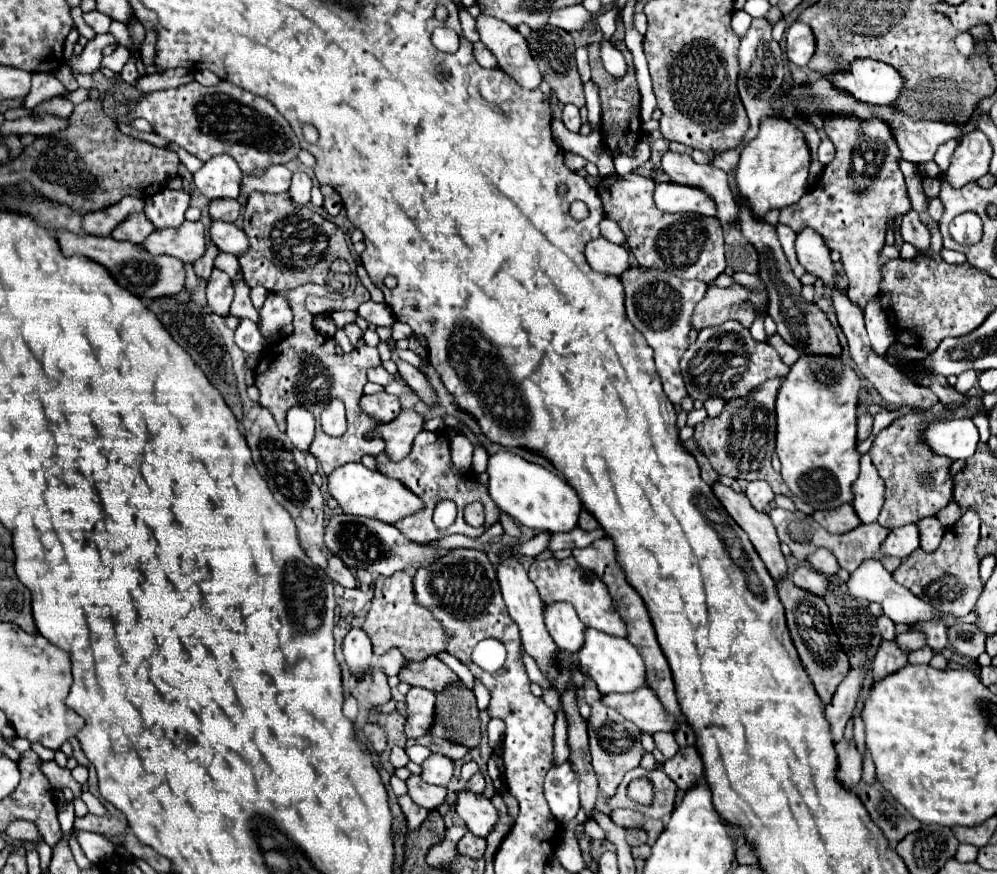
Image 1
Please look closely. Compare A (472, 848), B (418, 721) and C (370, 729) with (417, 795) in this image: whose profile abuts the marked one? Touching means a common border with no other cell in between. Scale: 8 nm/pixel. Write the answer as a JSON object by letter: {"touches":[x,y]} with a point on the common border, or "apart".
{"A":"apart","B":"apart","C":"apart"}

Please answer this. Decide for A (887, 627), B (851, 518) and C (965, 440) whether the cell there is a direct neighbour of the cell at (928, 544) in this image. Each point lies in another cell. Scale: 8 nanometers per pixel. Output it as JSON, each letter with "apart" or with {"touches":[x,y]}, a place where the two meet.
{"A":"apart","B":"apart","C":"apart"}

